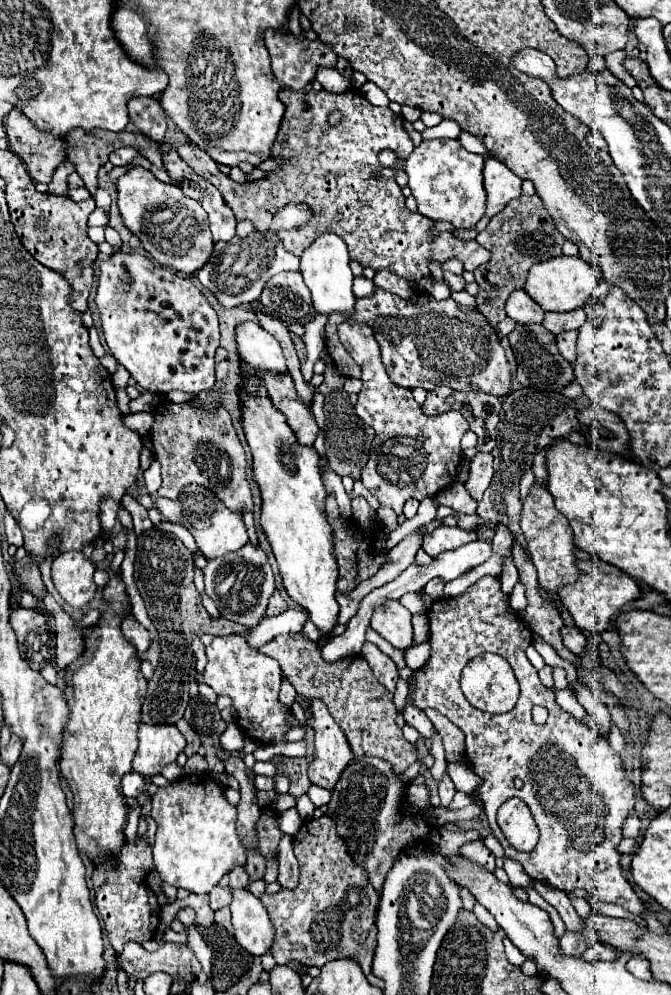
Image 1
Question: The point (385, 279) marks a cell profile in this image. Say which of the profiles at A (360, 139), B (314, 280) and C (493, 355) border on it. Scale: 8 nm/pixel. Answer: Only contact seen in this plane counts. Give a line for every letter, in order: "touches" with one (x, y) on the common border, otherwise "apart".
A: touches (396, 275)
B: apart
C: touches (394, 293)

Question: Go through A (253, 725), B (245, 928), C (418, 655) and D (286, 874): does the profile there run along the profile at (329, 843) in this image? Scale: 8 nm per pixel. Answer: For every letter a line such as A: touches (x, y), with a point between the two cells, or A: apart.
A: apart
B: touches (272, 923)
C: apart
D: touches (298, 867)

